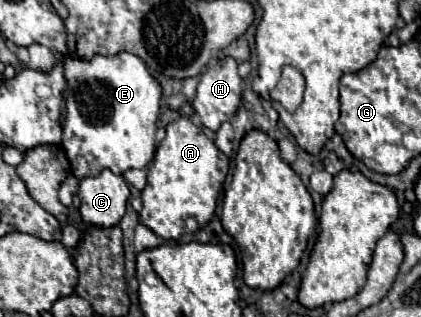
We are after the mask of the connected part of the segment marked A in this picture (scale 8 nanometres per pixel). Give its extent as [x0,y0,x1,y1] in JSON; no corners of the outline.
[141,117,229,241]

